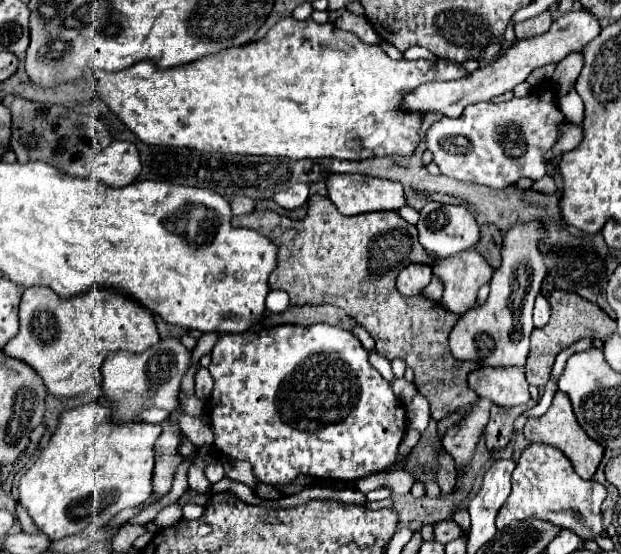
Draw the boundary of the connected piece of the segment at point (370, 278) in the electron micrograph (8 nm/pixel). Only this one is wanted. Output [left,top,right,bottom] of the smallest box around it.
[231,194,479,422]

